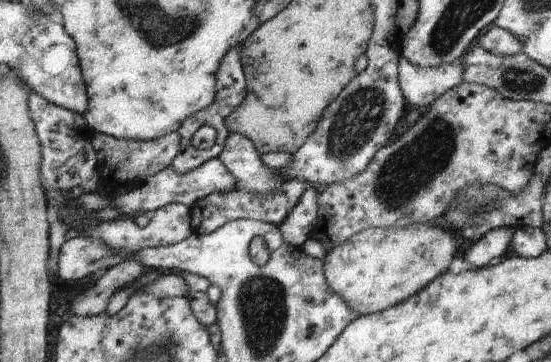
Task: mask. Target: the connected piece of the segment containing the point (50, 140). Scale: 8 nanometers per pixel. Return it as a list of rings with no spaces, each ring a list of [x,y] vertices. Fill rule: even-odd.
[[[33,90],[30,91],[27,106],[41,144],[40,176],[44,188],[47,191],[61,190],[69,193],[77,187],[82,187],[84,194],[100,191],[102,185],[97,155],[92,143],[93,133],[86,127],[83,115],[57,106]]]

